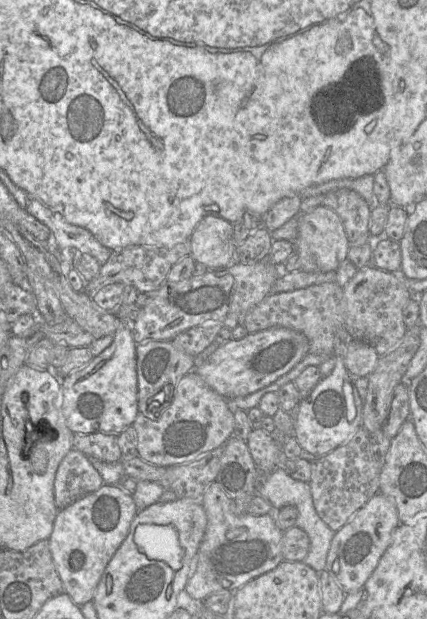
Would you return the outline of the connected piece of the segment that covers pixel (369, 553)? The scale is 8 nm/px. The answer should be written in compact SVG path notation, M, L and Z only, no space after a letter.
M377 493L335 532L325 570L334 577L345 594L357 591L369 580L399 525L400 520L393 501L382 493Z

